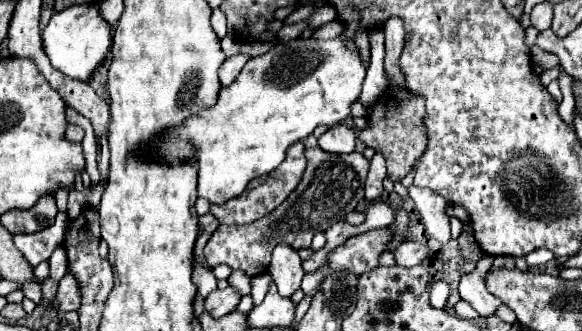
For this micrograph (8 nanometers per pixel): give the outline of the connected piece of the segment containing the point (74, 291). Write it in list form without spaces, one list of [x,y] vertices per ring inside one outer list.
[[[66,272],[66,276],[60,280],[60,288],[58,288],[56,300],[58,300],[62,312],[76,312],[80,308],[80,302],[82,302],[80,284],[70,272]]]

